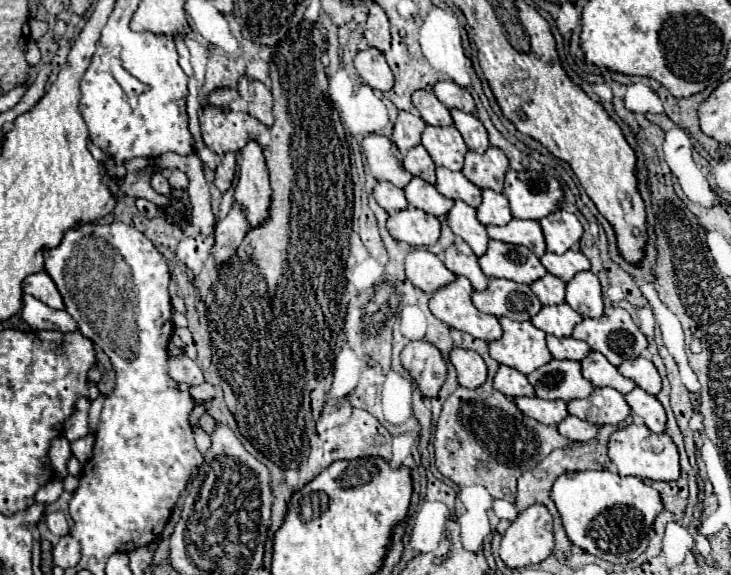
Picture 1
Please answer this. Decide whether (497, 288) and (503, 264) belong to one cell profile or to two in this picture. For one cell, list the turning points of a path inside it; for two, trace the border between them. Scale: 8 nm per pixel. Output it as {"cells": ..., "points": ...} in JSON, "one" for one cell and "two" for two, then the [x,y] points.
{"cells":"two","points":[[489,279],[493,277],[503,278],[506,280],[513,280],[514,282],[529,285]]}

